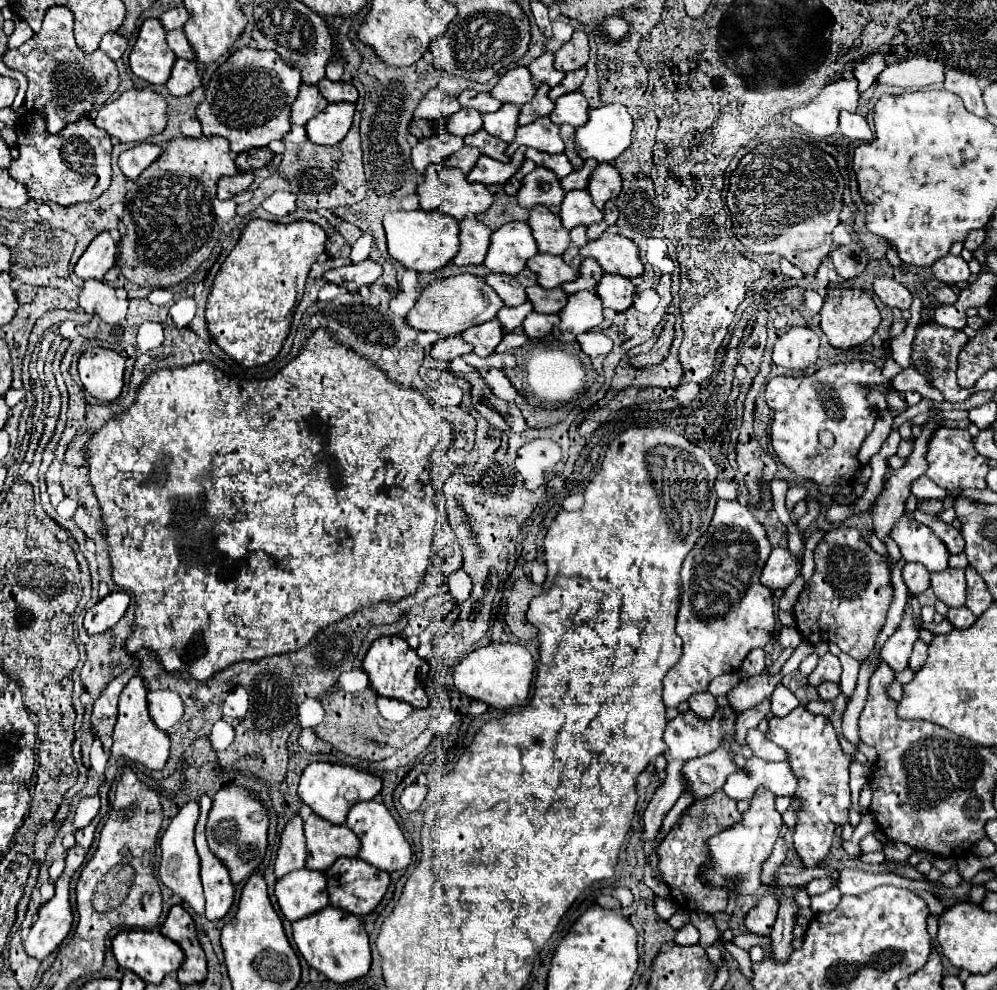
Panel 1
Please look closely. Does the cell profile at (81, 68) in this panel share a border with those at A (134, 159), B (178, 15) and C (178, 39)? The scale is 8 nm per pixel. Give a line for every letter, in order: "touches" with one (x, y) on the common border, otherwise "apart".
A: apart
B: apart
C: apart

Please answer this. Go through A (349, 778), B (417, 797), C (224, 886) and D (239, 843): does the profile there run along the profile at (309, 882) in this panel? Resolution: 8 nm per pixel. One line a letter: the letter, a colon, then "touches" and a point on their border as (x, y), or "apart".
A: apart
B: apart
C: apart
D: apart

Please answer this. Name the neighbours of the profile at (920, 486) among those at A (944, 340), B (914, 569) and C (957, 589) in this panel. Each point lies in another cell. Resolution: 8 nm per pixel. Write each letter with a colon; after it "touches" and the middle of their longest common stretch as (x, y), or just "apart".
A: apart
B: apart
C: apart

